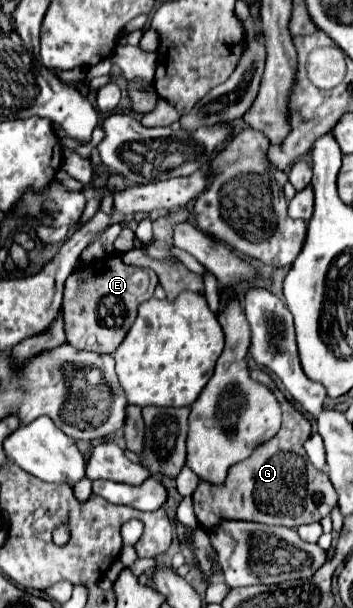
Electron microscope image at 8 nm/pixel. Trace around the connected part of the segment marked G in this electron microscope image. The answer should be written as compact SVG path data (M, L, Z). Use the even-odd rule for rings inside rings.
M251 371L255 381L271 387L275 397L283 407L283 425L275 437L265 441L255 453L233 465L229 469L227 481L223 487L207 485L199 481L197 491L193 493L193 505L197 521L203 529L213 531L221 525L221 521L255 521L265 525L283 525L283 527L299 527L303 523L321 521L331 515L337 507L337 493L327 477L327 473L317 471L303 449L303 443L311 435L309 421L285 399L285 395L277 389L273 379L263 371Z

